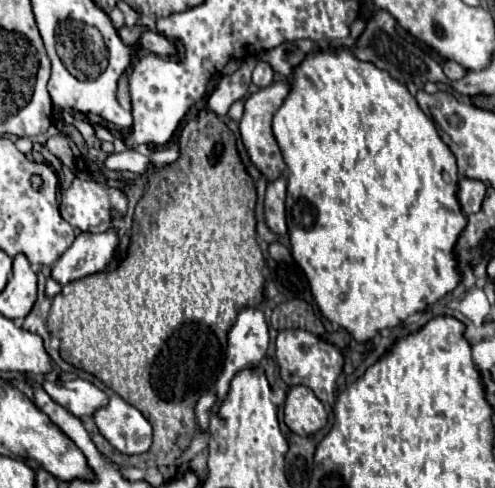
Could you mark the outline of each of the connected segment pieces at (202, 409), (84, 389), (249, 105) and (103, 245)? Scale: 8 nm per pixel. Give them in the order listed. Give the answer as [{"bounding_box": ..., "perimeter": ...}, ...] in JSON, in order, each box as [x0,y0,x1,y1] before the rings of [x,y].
[{"bounding_box":[196,392,214,430],"perimeter":[[[208,392],[208,394],[204,394],[200,400],[198,400],[198,404],[196,404],[196,418],[198,418],[198,426],[202,428],[202,430],[208,430],[208,420],[210,420],[210,408],[214,406],[214,394],[212,392]]]},{"bounding_box":[42,380,108,418],"perimeter":[[[44,380],[42,386],[54,402],[58,402],[62,408],[66,408],[70,414],[78,418],[92,416],[94,410],[108,402],[108,396],[86,380],[72,380],[70,386],[62,382]]]},{"bounding_box":[240,82,288,182],"perimeter":[[[272,82],[270,86],[266,88],[260,88],[258,92],[250,94],[244,102],[244,116],[240,118],[240,136],[242,136],[242,142],[244,142],[244,148],[248,152],[248,158],[250,162],[264,174],[264,178],[268,182],[274,182],[276,178],[280,178],[286,170],[286,164],[282,160],[282,154],[280,154],[280,148],[276,144],[276,138],[272,134],[272,116],[274,112],[282,106],[284,98],[288,96],[288,84],[282,84],[282,82]]]},{"bounding_box":[52,226,120,286],"perimeter":[[[114,226],[100,234],[78,234],[72,246],[52,266],[52,278],[64,286],[72,280],[102,272],[114,260],[118,244],[120,236]]]}]

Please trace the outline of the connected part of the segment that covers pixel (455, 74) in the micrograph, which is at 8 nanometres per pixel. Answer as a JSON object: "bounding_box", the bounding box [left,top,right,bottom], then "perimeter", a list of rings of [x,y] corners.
{"bounding_box":[444,62,466,82],"perimeter":[[[446,62],[446,64],[444,64],[444,74],[446,74],[446,78],[448,78],[450,82],[456,82],[456,80],[464,78],[466,68],[462,68],[458,62]]]}

